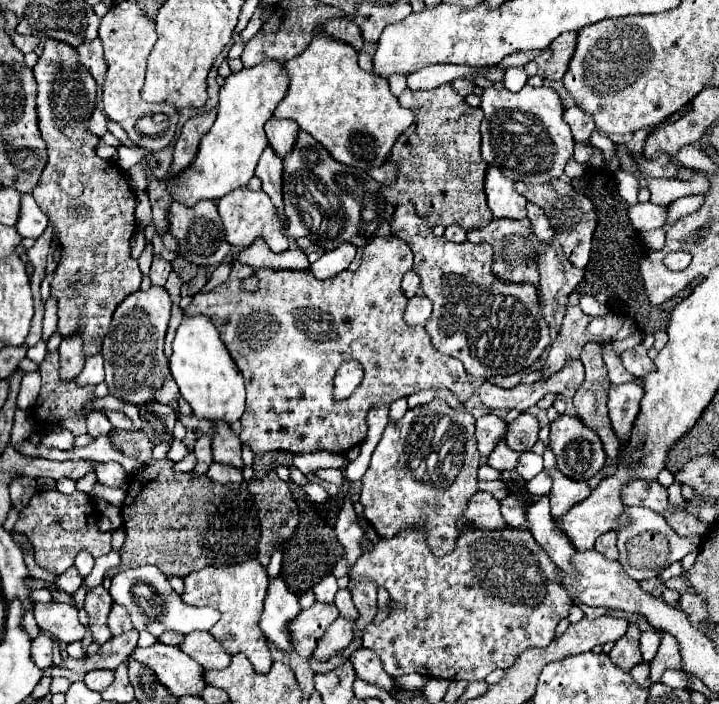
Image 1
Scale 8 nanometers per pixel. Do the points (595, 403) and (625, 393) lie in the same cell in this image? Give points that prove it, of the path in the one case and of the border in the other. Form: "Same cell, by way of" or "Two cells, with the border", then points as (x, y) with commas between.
Two cells, with the border (612, 384), (608, 392), (607, 409), (611, 420), (611, 425), (613, 426), (613, 429), (615, 430), (617, 437), (619, 437), (620, 442), (623, 445)

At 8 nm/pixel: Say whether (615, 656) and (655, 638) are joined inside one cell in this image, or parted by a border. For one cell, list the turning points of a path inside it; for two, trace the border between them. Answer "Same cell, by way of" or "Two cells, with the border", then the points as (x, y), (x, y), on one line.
Two cells, with the border (642, 632), (639, 641), (640, 650), (644, 660)

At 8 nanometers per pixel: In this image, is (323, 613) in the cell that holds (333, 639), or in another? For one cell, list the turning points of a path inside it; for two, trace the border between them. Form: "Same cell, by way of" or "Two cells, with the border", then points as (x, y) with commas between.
Two cells, with the border (312, 655), (319, 641), (327, 632), (329, 625), (334, 623), (335, 619), (338, 619), (340, 616)

